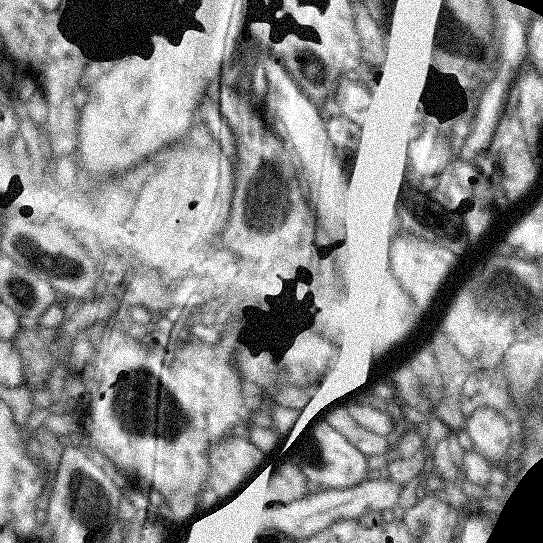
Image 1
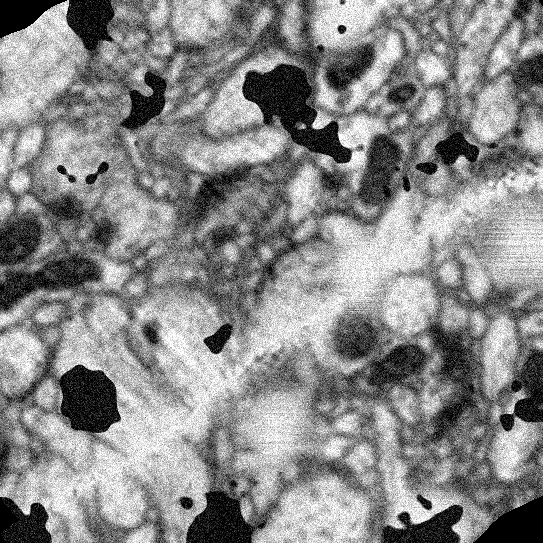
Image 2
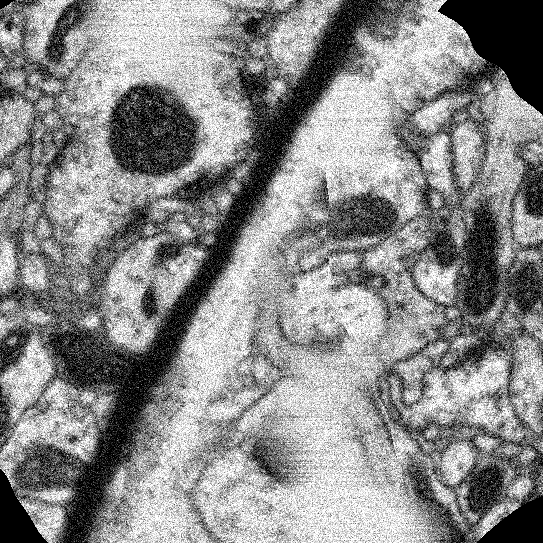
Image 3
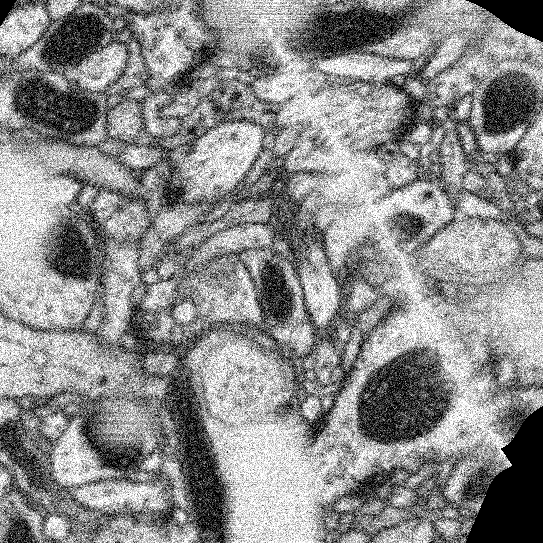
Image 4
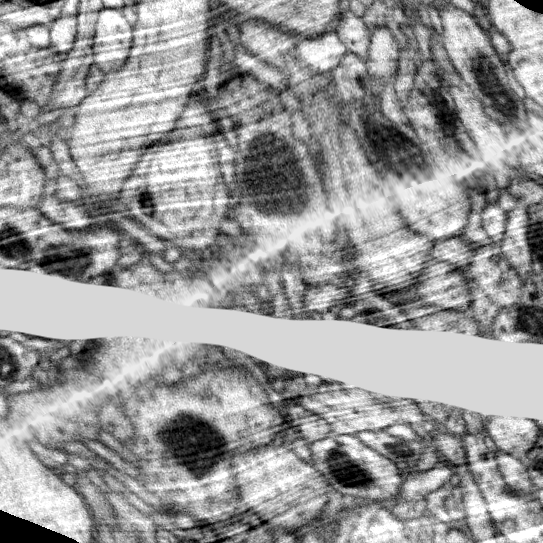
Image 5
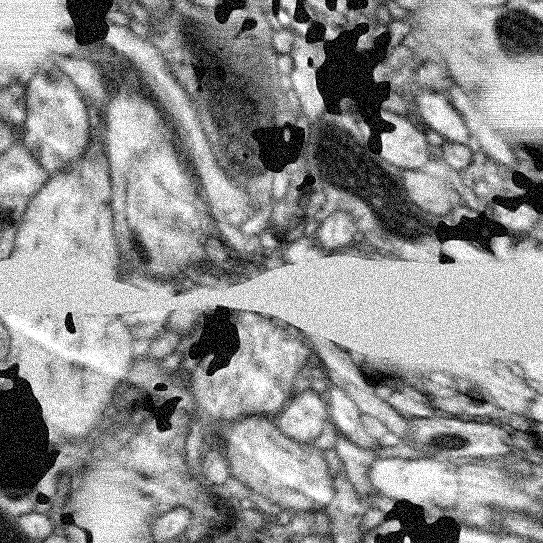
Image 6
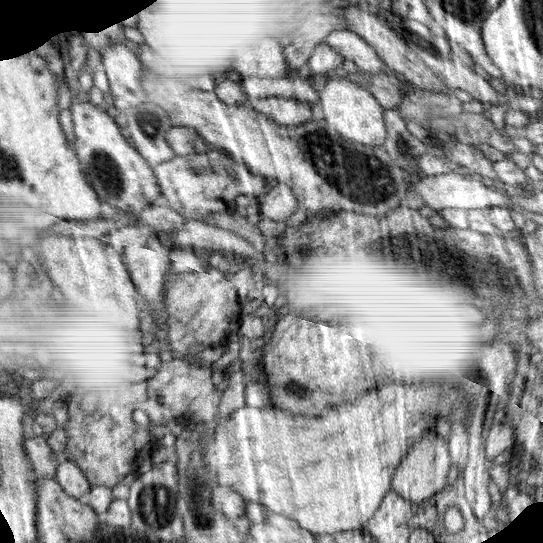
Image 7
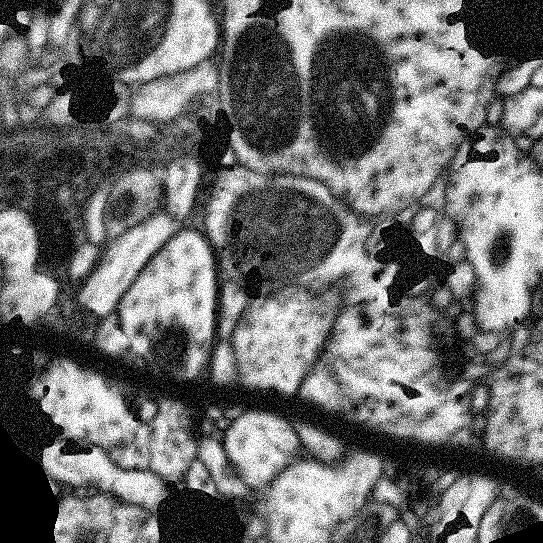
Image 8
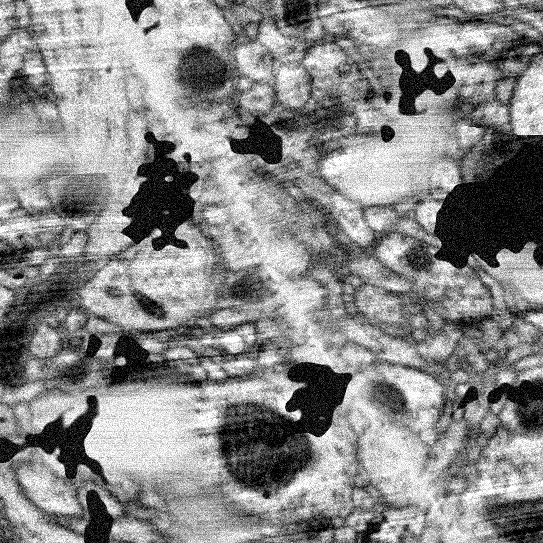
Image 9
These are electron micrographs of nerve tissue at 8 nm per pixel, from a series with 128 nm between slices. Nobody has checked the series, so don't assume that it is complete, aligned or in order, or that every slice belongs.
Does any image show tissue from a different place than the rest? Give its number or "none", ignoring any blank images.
8

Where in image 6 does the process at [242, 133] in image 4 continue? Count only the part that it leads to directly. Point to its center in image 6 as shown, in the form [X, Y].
[401, 143]

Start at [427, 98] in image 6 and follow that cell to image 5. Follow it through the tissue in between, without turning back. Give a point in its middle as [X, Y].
[516, 247]

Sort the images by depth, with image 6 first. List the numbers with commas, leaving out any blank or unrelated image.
6, 7, 2, 5, 1, 9, 4, 3

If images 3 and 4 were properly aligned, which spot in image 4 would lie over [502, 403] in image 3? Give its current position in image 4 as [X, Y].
[148, 30]

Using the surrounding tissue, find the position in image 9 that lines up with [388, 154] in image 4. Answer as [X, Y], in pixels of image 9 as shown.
[431, 338]

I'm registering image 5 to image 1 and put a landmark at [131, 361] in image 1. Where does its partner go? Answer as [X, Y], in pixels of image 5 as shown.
[158, 394]

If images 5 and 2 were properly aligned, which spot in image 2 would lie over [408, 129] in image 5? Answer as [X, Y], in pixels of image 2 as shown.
[410, 384]

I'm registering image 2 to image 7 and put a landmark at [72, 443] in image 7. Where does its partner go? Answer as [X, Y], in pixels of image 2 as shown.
[71, 126]

